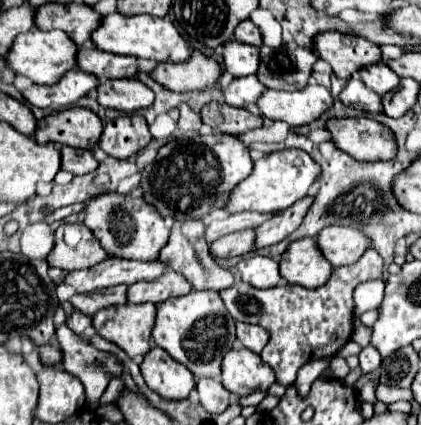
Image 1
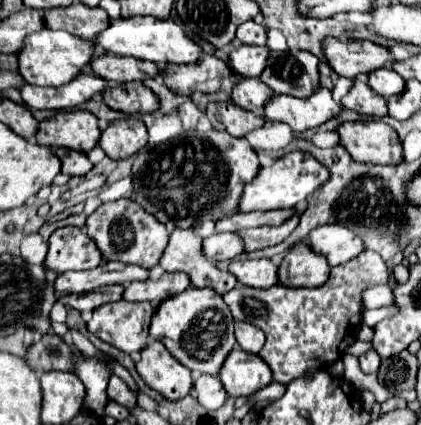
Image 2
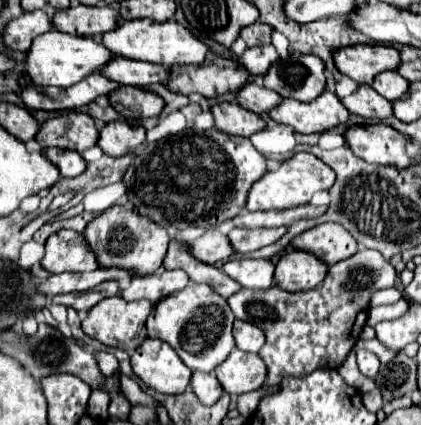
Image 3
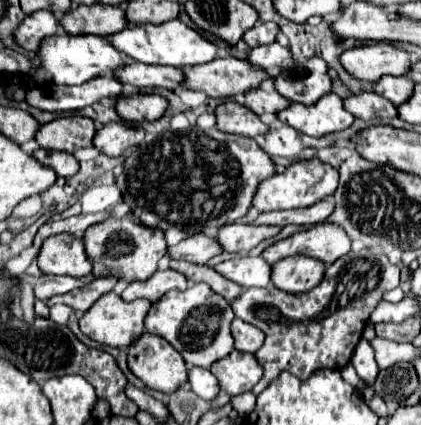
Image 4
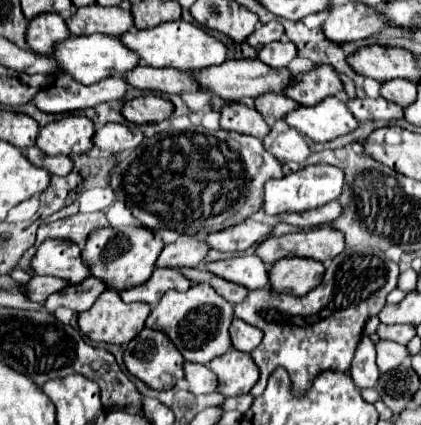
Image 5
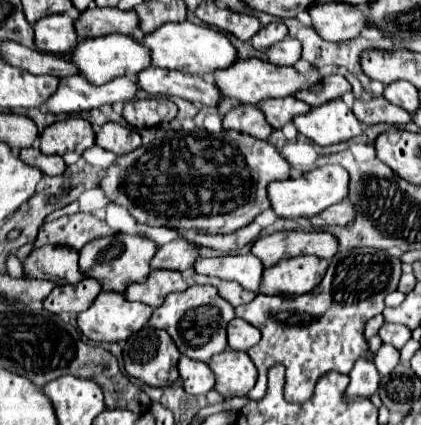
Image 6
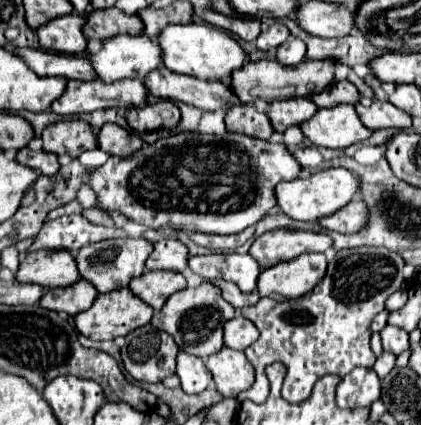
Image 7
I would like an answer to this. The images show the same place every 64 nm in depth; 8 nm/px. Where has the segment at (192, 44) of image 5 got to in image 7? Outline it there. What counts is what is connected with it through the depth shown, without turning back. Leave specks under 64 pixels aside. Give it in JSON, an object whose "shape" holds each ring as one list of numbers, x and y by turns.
{"shape":[[172,24,164,28,164,32,158,36,158,44,164,50,164,66,168,70,202,80,220,80,228,84,232,80,232,72,250,62,248,54,230,34,212,28,210,24]]}

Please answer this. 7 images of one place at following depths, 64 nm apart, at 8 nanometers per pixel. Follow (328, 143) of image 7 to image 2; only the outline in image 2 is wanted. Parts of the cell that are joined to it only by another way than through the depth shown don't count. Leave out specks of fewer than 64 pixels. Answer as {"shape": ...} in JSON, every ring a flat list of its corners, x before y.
{"shape":[[318,88,308,100,294,96,274,96,266,106,266,118,274,122,288,124,294,132,306,132,318,128,320,124,336,118,342,112,342,106,332,98,328,88]]}

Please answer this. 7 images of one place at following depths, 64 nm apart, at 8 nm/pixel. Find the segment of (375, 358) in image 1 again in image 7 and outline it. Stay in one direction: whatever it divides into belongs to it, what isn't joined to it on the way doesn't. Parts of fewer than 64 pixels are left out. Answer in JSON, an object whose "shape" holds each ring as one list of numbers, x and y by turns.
{"shape":[[354,368,336,386,340,408,370,408,380,400,380,378,372,368]]}

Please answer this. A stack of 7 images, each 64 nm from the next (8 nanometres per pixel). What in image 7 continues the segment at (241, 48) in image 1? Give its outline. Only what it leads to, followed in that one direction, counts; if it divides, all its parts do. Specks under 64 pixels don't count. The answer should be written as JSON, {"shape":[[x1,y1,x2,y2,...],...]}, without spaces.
{"shape":[[290,36,290,40,280,44,280,48,276,50,276,60,286,66,300,64,304,60,304,56,306,56,306,44,294,36]]}

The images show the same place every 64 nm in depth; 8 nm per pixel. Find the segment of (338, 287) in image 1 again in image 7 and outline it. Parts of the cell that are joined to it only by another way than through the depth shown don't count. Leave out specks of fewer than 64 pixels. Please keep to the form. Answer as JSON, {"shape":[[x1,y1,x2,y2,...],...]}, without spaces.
{"shape":[[348,248,334,256,322,282,308,294,286,302,262,298,258,304,242,308,242,314,260,330,260,338,244,350,256,370,252,394,244,390,238,394,238,400,248,398,255,403,265,402,269,395,265,368,272,362,282,362,286,366,284,398,288,402,304,400,316,380,326,374,344,376,356,366,372,368,376,356,370,350,370,324,374,316,384,310,388,296,400,290,404,282,402,268,402,256,388,248]]}

